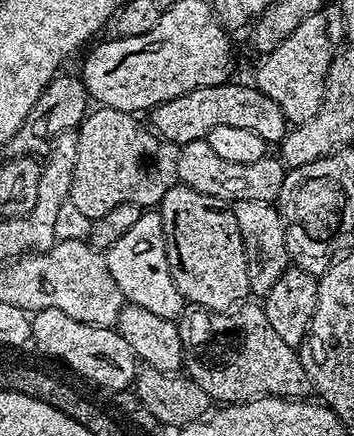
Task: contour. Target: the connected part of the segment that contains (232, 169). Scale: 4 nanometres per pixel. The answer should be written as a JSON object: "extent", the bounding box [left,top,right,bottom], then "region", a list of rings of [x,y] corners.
{"extent":[178,140,287,202],"region":[[[193,140],[181,145],[178,150],[178,180],[187,184],[205,196],[214,196],[223,202],[235,200],[268,200],[277,201],[278,191],[284,182],[287,169],[281,159],[267,154],[256,162],[241,164],[240,162],[224,162],[218,154],[213,153],[208,142]]]}

